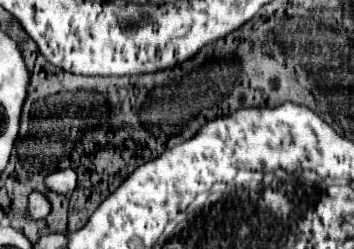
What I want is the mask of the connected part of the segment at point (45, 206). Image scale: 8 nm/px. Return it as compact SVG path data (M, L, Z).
M33 192L29 196L29 206L27 206L27 216L25 218L27 220L41 220L49 214L49 210L51 210L51 206L49 206L47 198L39 192Z

